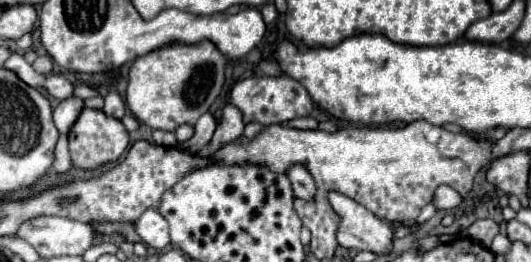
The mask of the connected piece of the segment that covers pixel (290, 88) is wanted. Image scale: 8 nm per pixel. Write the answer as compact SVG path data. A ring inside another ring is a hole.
M253 76L247 80L239 80L231 90L231 102L243 112L245 124L249 122L261 122L263 126L269 124L281 124L299 116L309 116L313 110L313 102L307 94L307 90L289 76Z

